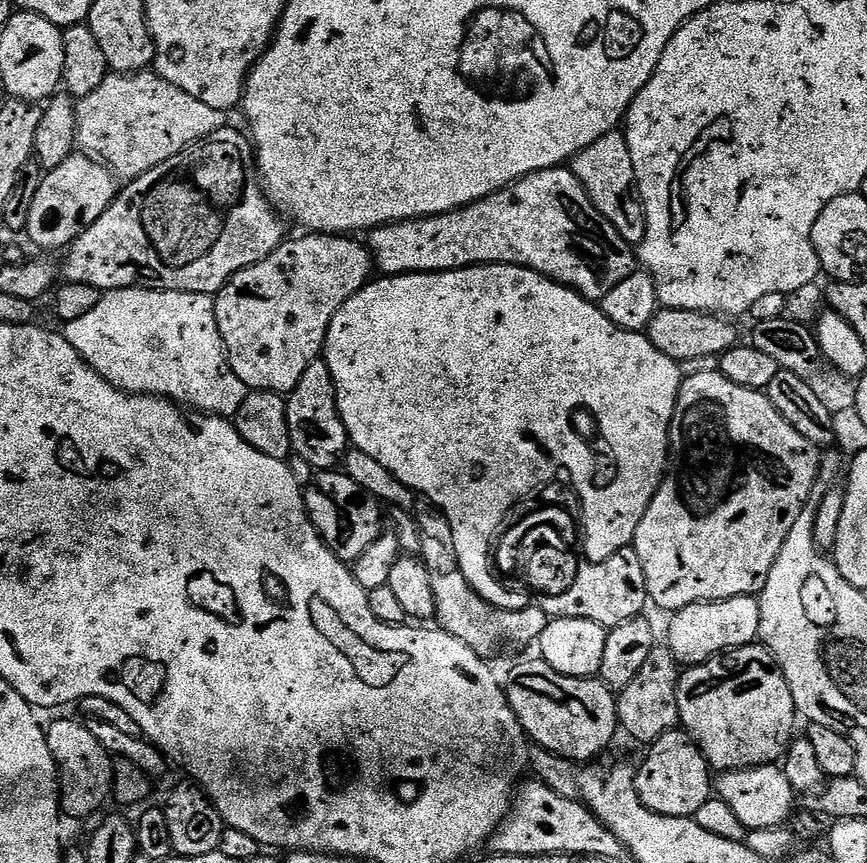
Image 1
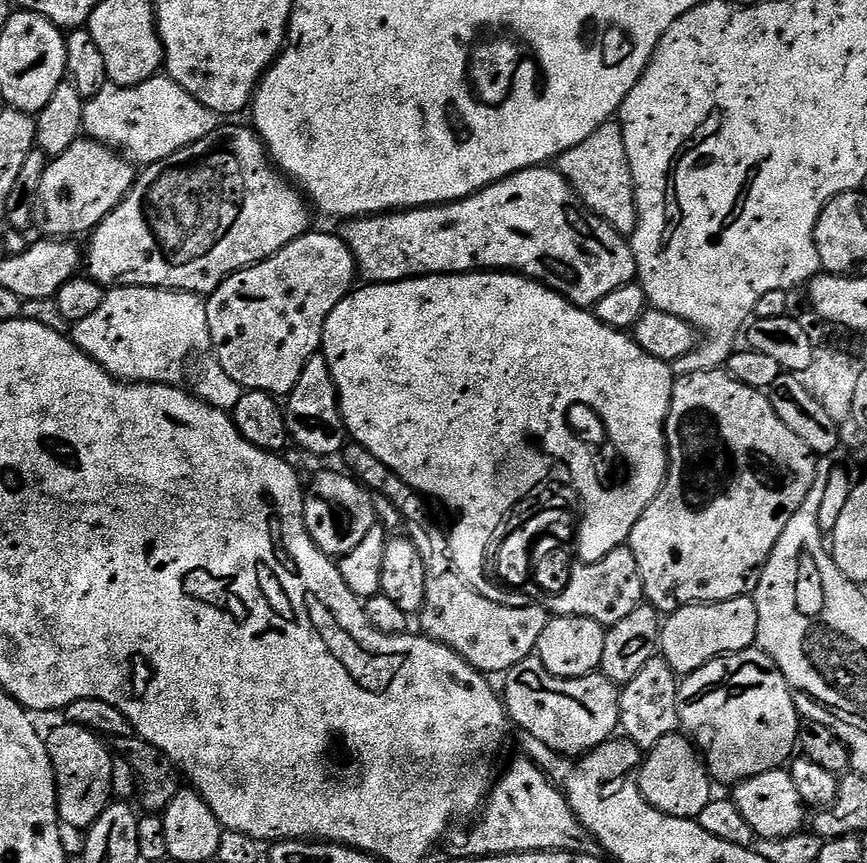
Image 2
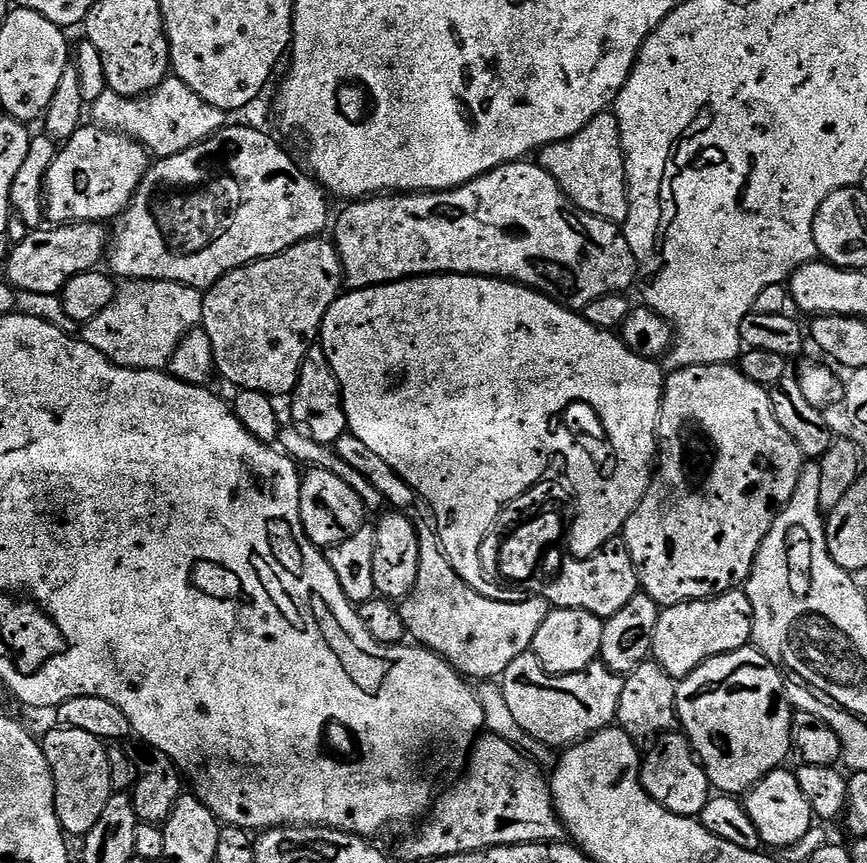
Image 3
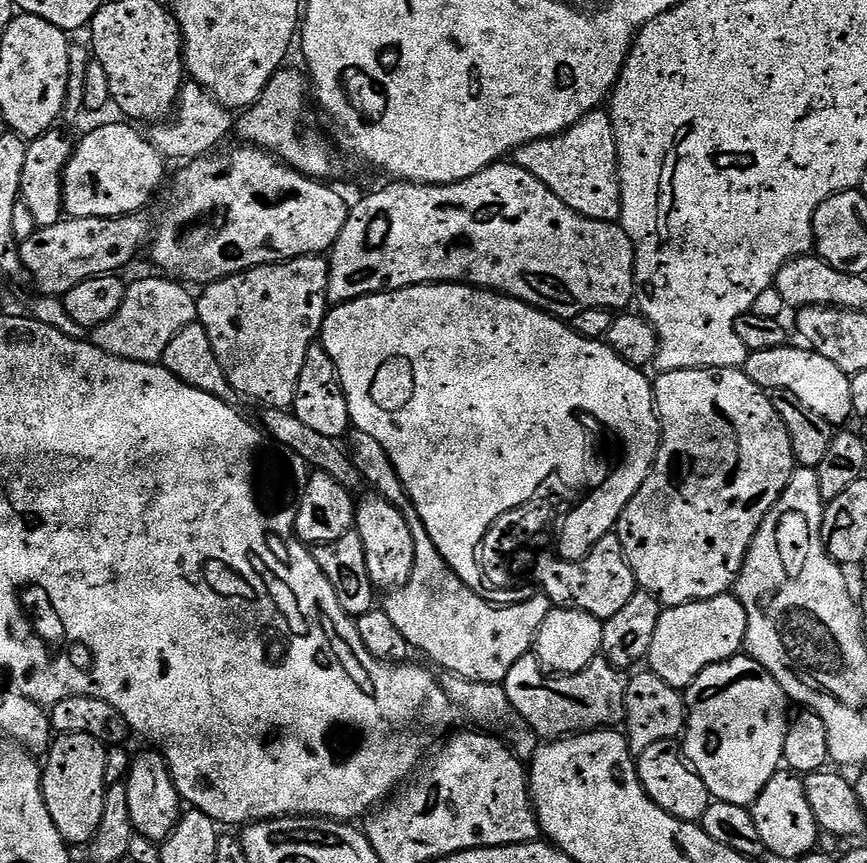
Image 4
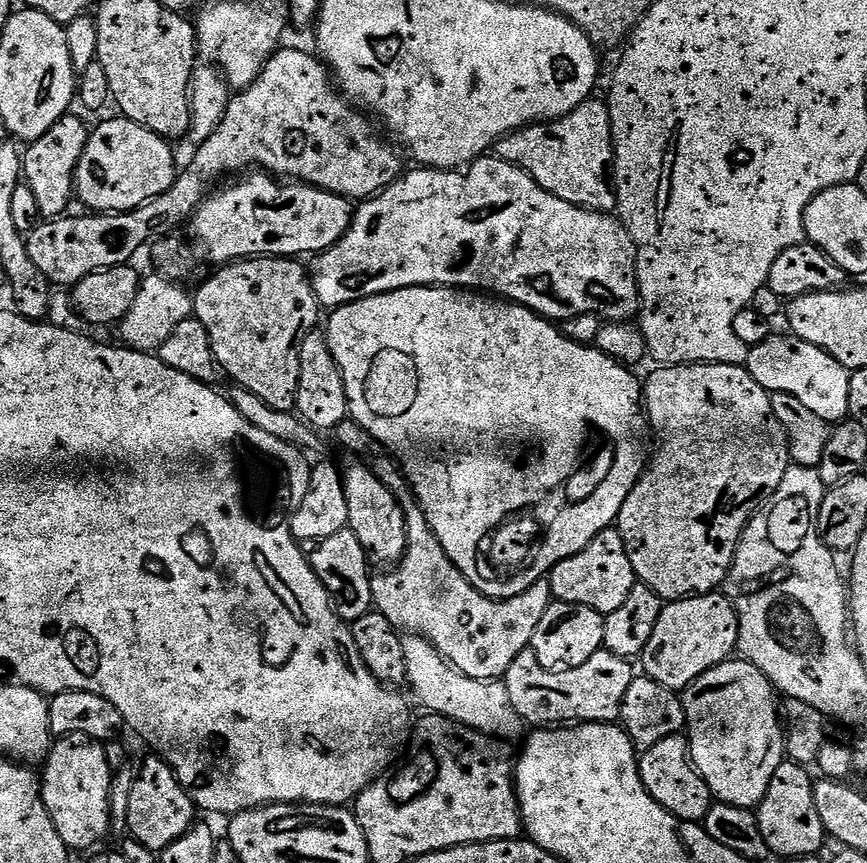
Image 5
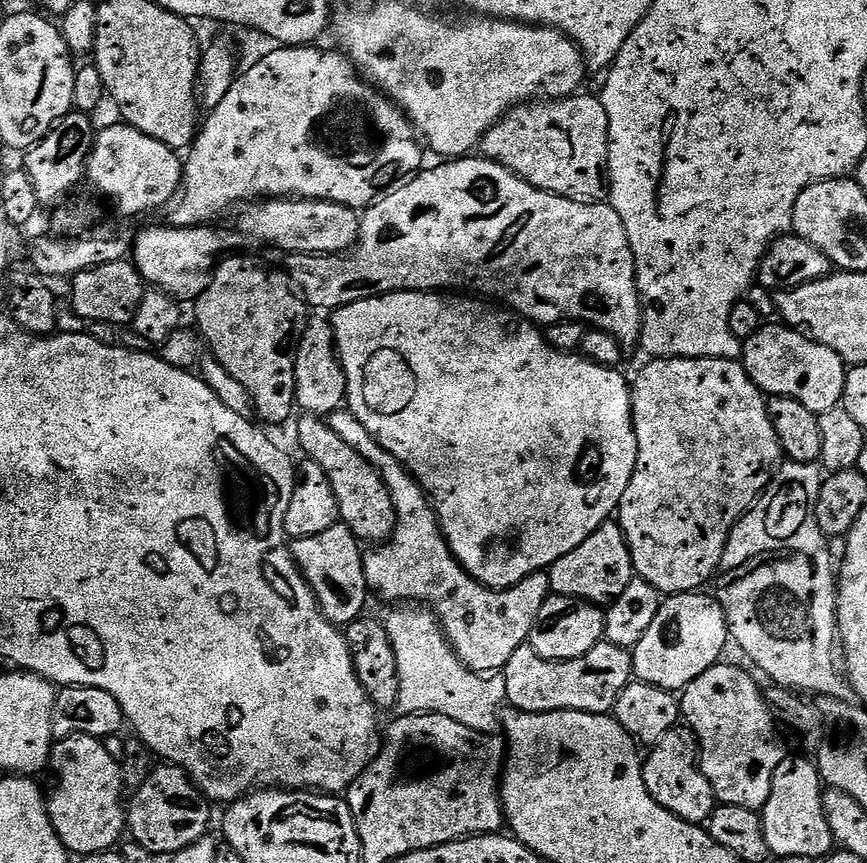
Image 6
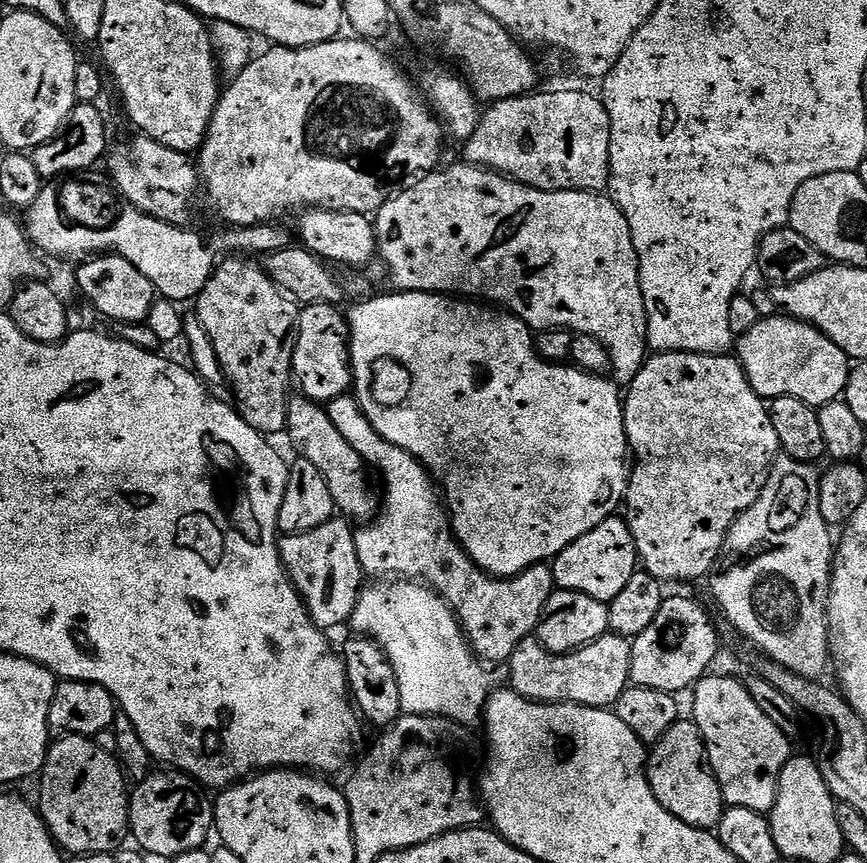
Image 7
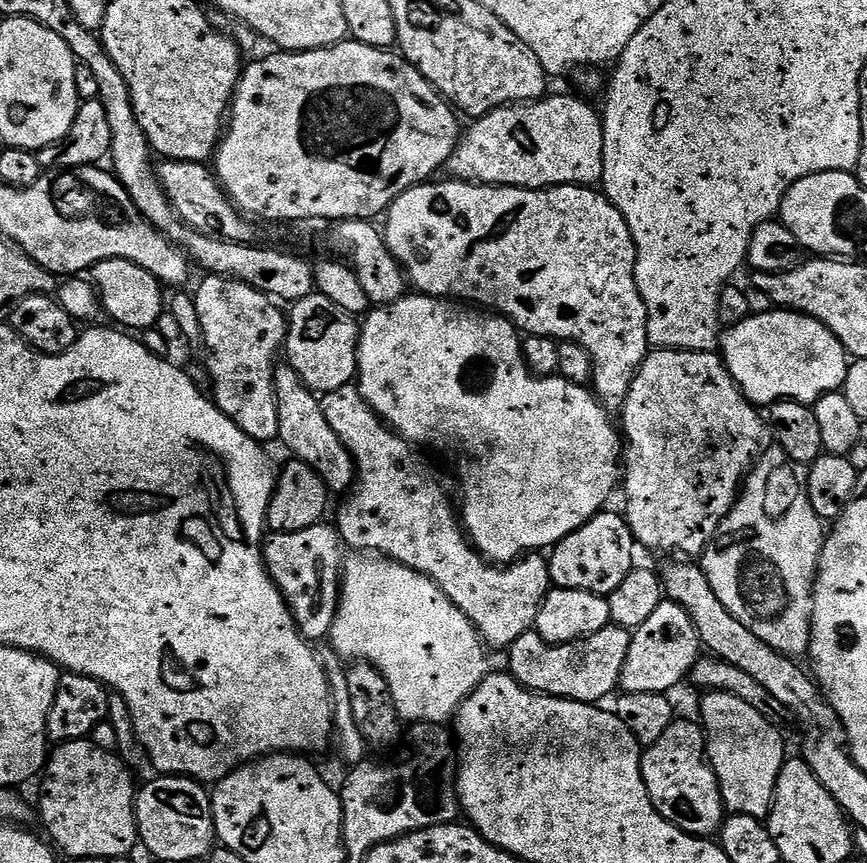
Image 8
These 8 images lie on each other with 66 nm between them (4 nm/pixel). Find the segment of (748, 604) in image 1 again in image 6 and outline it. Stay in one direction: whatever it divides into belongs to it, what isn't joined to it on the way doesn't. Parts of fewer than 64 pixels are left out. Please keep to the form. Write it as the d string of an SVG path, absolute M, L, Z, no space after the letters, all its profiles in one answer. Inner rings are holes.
M700 590L677 592L661 603L650 630L646 630L646 634L642 634L642 642L631 649L635 679L676 694L694 682L694 678L721 663L723 656L720 655L730 644L728 619L715 595L704 594Z

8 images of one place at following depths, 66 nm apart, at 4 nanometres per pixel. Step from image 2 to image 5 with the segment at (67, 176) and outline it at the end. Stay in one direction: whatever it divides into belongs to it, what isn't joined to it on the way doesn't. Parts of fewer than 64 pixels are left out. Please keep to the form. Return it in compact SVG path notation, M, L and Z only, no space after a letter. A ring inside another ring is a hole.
M117 115L115 119L104 120L97 128L93 127L89 131L86 150L76 167L75 195L78 200L80 196L81 202L88 207L85 209L96 214L115 214L134 210L148 200L166 194L166 190L170 190L178 175L176 156L172 153L173 145L165 137L146 130L146 126L138 126L138 122L128 120L125 116Z

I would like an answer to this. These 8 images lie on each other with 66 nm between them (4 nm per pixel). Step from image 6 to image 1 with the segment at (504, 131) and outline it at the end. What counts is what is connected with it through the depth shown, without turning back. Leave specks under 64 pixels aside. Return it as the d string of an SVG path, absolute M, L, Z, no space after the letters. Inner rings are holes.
M623 131L608 132L598 142L586 146L586 150L572 157L570 167L578 182L582 182L590 202L616 227L625 242L640 245L646 234L646 214L635 189L634 162Z

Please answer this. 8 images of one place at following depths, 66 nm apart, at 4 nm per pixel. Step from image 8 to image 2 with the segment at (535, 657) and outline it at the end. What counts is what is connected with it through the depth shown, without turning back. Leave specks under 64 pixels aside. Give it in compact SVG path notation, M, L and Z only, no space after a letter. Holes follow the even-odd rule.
M529 658L518 662L506 674L508 680L502 688L504 707L510 717L511 723L521 728L521 733L538 738L550 750L554 750L562 758L568 756L583 757L585 754L597 748L599 744L605 744L613 739L614 733L620 728L620 688L607 680L603 674L579 676L578 678L562 678L551 676L539 659Z

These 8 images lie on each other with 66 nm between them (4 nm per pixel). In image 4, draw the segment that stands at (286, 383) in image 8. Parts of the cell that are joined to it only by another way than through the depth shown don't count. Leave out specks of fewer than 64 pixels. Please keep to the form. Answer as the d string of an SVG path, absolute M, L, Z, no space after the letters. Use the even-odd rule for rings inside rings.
M371 494L356 505L356 523L354 531L362 538L366 550L366 570L370 574L373 589L391 590L401 588L414 570L414 534L413 521L404 517L399 503L380 494Z

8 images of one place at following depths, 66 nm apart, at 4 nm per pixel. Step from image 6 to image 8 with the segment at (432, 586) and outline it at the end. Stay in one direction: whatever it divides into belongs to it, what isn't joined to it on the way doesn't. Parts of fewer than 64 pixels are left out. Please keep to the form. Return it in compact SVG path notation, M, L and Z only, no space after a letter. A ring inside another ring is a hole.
M349 386L333 392L323 393L320 401L322 414L326 414L326 422L338 434L340 441L356 463L356 482L351 489L348 501L340 508L340 513L334 519L335 527L345 545L364 544L363 551L368 554L379 554L389 560L397 560L423 576L429 576L435 584L445 592L476 625L481 640L489 649L501 648L507 650L522 634L533 631L538 610L544 599L548 597L552 579L548 573L548 561L543 555L528 554L507 565L497 566L484 559L468 538L468 533L462 527L461 517L452 509L444 488L438 477L432 473L432 468L419 456L417 449L408 441L393 432L381 420L380 415L364 400L359 387Z

